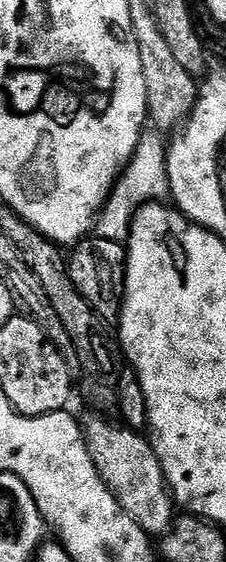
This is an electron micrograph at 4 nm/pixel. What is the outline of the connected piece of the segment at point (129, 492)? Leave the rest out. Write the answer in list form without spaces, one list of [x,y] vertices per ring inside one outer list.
[[[91,416],[91,419],[84,423],[84,438],[94,466],[105,480],[106,486],[114,492],[115,498],[133,516],[138,526],[151,537],[160,537],[166,534],[175,522],[177,507],[164,478],[164,470],[156,450],[138,431],[119,424],[113,426],[109,422],[111,421],[104,417]]]

